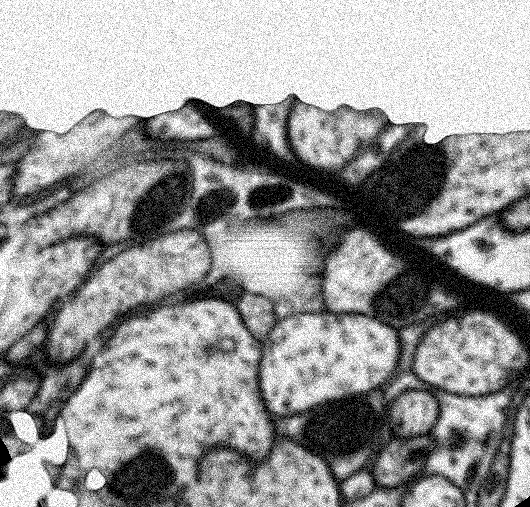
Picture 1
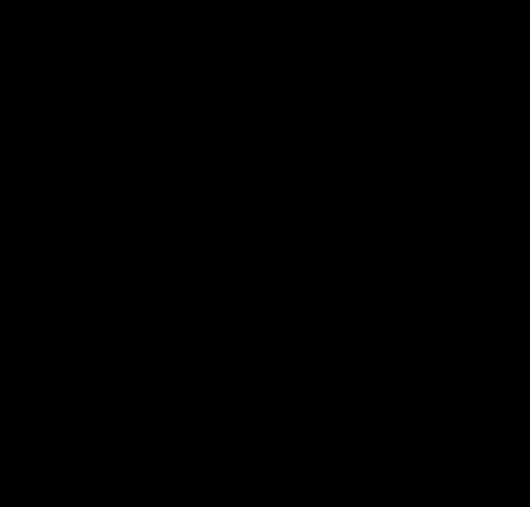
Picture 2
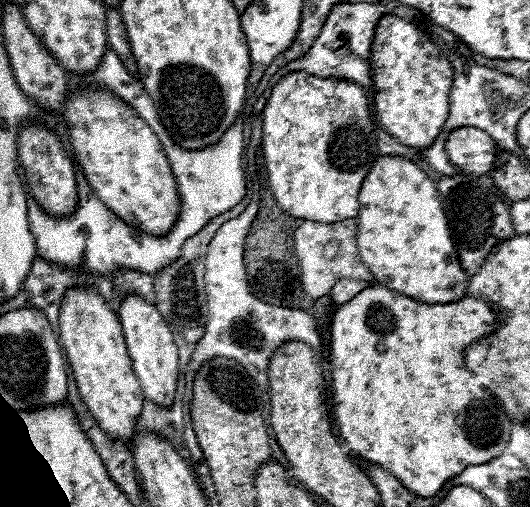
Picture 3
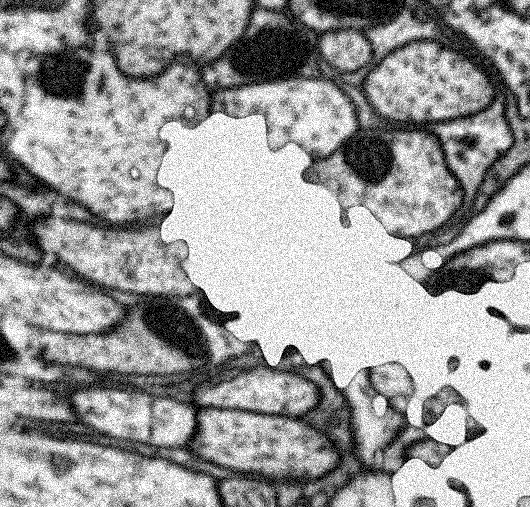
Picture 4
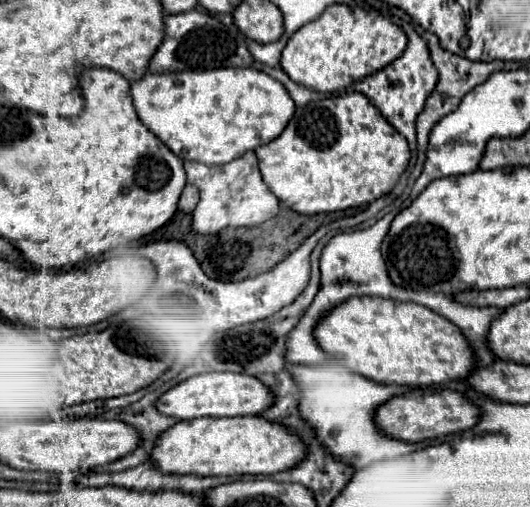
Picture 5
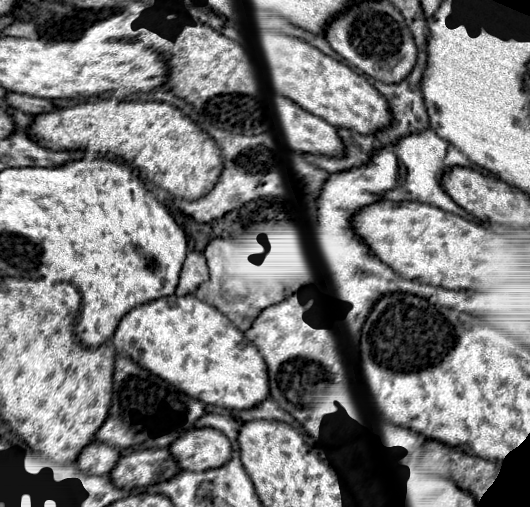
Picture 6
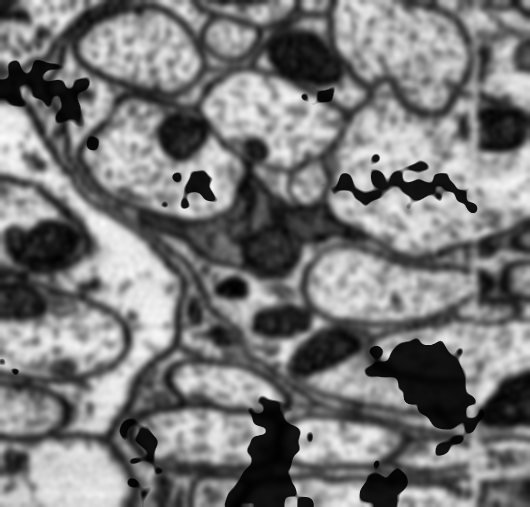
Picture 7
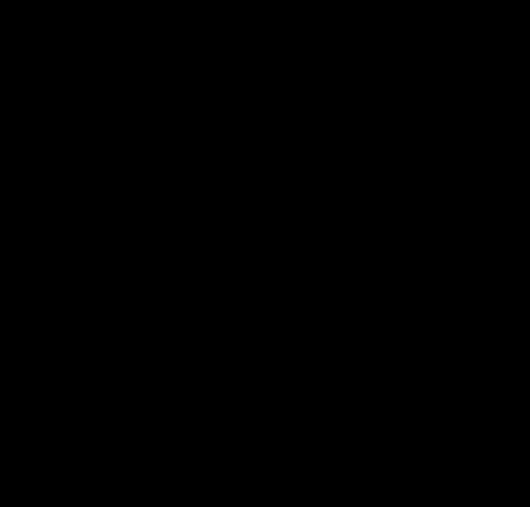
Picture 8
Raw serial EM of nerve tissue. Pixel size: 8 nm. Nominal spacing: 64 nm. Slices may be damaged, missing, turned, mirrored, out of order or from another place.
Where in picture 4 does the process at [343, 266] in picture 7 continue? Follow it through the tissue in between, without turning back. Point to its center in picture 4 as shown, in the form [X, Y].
[172, 261]

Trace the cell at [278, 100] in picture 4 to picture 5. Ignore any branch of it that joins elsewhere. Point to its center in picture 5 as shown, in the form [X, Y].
[212, 116]

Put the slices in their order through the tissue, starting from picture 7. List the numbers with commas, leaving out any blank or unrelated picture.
7, 4, 1, 6, 3, 5

